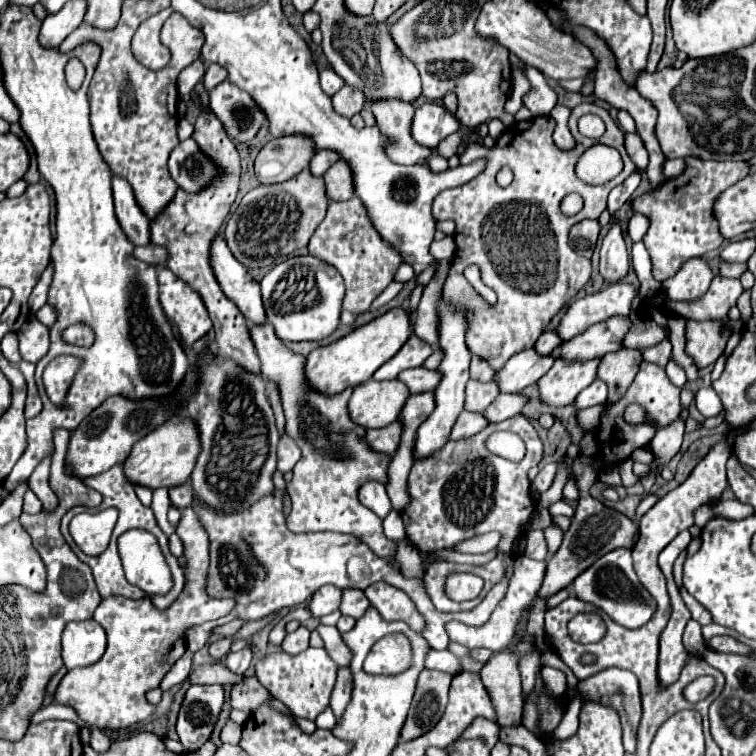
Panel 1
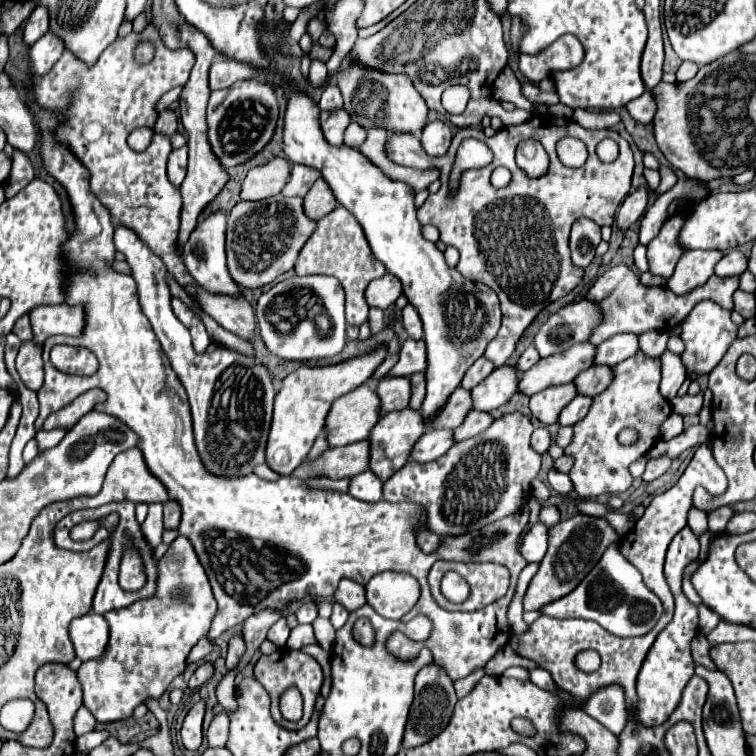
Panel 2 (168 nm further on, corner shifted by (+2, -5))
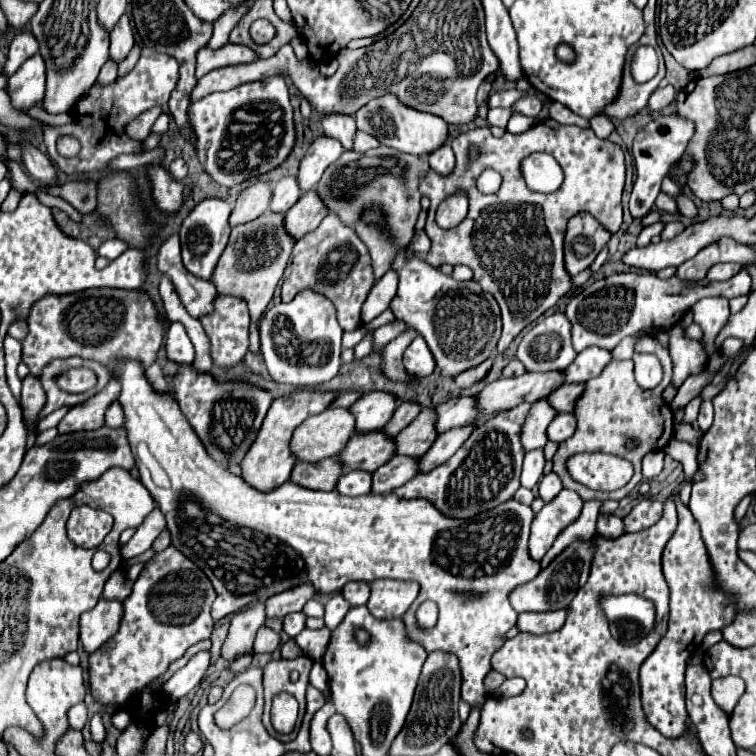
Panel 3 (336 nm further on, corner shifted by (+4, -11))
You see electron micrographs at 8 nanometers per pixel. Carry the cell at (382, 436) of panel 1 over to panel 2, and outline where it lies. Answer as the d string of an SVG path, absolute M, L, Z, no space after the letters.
M357 441L351 445L343 445L339 449L329 449L327 453L323 453L323 457L319 461L313 461L309 465L299 465L291 477L295 479L305 479L305 477L313 477L313 475L325 475L331 479L337 477L353 477L359 471L367 471L371 457L371 443L369 441Z

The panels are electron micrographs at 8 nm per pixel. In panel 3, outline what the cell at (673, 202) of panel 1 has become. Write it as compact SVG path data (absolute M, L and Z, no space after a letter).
M681 221L665 223L665 227L663 227L663 231L661 231L661 239L673 239L673 237L677 237L683 229L685 229L685 225L683 225Z

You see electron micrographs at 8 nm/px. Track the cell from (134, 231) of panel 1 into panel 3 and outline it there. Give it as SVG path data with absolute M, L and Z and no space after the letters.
M179 365L173 389L181 413L191 423L207 453L221 465L241 463L273 401L269 391L251 387L247 383L217 383L209 373L199 375L193 365Z

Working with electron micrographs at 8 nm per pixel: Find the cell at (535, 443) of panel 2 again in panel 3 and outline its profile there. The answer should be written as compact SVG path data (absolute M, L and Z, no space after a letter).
M535 449L529 451L525 455L523 461L523 473L521 473L521 485L527 489L533 489L543 475L543 467L545 467L545 459L543 459L543 449Z

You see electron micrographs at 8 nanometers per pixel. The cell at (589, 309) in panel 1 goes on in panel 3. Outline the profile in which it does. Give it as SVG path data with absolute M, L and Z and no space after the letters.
M553 313L543 317L519 343L515 357L523 363L525 371L539 371L539 373L547 373L547 371L563 371L575 357L575 349L571 345L571 323L567 321L567 317L563 313Z

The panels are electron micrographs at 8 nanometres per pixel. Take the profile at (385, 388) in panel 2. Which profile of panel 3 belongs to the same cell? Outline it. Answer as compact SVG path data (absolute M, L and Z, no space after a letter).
M373 391L373 393L361 395L349 407L349 411L355 417L357 433L369 433L369 431L381 429L391 419L397 405L399 405L399 399L395 395L389 395L389 393Z

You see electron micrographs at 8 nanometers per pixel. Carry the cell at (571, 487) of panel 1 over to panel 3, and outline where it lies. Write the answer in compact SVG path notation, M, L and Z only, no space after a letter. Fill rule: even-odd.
M645 335L645 337L637 339L635 353L653 353L653 355L657 355L659 361L661 361L661 367L663 367L663 381L655 389L641 389L637 385L635 377L633 377L633 361L631 359L607 363L597 379L591 379L589 383L585 383L585 389L583 389L581 397L577 399L575 411L573 411L573 415L577 419L577 429L575 429L573 437L569 437L565 443L559 445L559 449L553 457L553 473L559 475L565 489L577 491L583 501L591 501L591 499L621 501L633 487L637 487L641 483L641 479L643 479L641 459L645 457L645 453L667 447L667 443L673 437L673 411L669 409L669 405L661 397L663 391L667 389L667 385L671 383L671 357L669 357L669 351L653 335ZM629 441L635 441L635 447L627 447ZM581 451L613 453L613 455L629 459L635 467L635 475L633 475L631 483L627 483L625 487L621 487L617 491L593 491L593 489L587 489L587 487L575 483L569 477L567 469L565 469L565 461L567 461L567 457L571 457L575 453L581 453Z

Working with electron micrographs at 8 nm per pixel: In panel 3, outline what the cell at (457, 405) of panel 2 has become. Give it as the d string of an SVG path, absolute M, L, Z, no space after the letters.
M423 409L415 421L405 427L393 441L395 441L395 455L407 455L419 459L427 453L437 437L435 431L435 409Z

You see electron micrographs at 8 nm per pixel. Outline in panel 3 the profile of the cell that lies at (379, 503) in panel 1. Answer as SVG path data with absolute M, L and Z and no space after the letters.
M349 471L349 473L343 473L339 477L335 489L341 495L351 495L351 497L367 495L367 493L371 493L371 473L367 473L367 471Z

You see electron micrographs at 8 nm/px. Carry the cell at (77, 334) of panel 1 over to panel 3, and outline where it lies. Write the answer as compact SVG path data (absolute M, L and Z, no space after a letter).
M71 369L67 375L59 377L57 383L65 391L81 393L81 391L87 391L87 389L91 389L95 385L95 375L89 369Z

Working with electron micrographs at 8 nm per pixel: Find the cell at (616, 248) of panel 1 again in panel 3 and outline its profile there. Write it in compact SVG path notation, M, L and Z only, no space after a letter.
M663 111L657 119L649 121L635 137L633 141L633 159L635 159L635 171L637 171L637 179L635 179L635 185L633 185L633 193L631 193L631 201L629 201L629 211L633 217L645 217L659 191L661 191L661 181L663 177L667 177L671 165L675 165L685 149L687 149L687 143L689 139L693 137L693 121L691 119L685 119L683 115L677 115L677 111Z

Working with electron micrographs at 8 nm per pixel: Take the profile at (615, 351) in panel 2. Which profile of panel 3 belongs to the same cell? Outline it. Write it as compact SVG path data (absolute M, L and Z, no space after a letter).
M589 347L577 355L577 359L565 367L563 383L585 383L597 377L603 367L611 361L611 353L599 347Z

